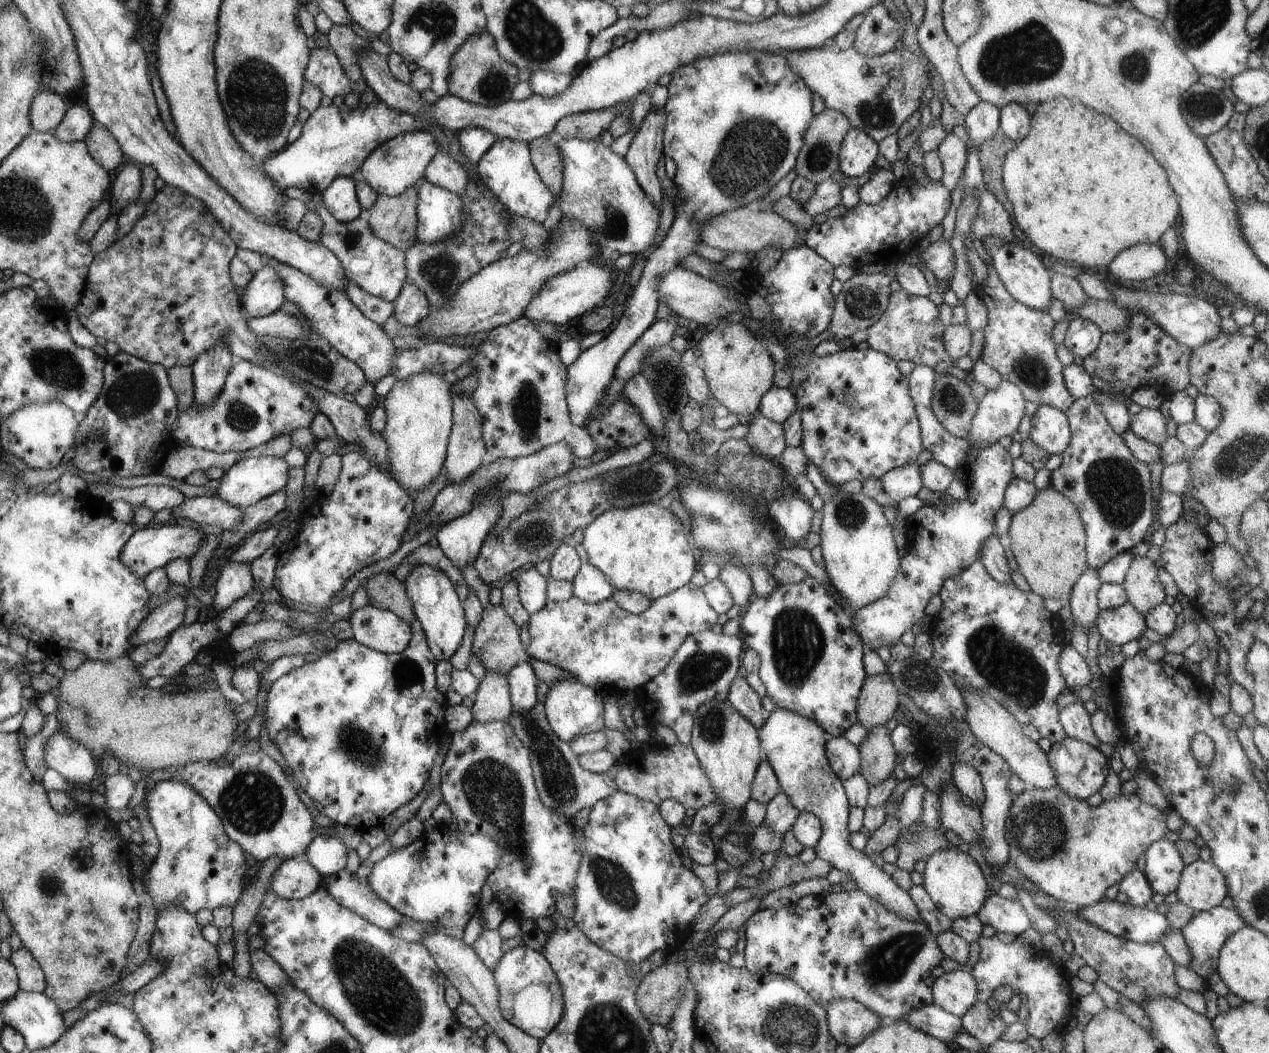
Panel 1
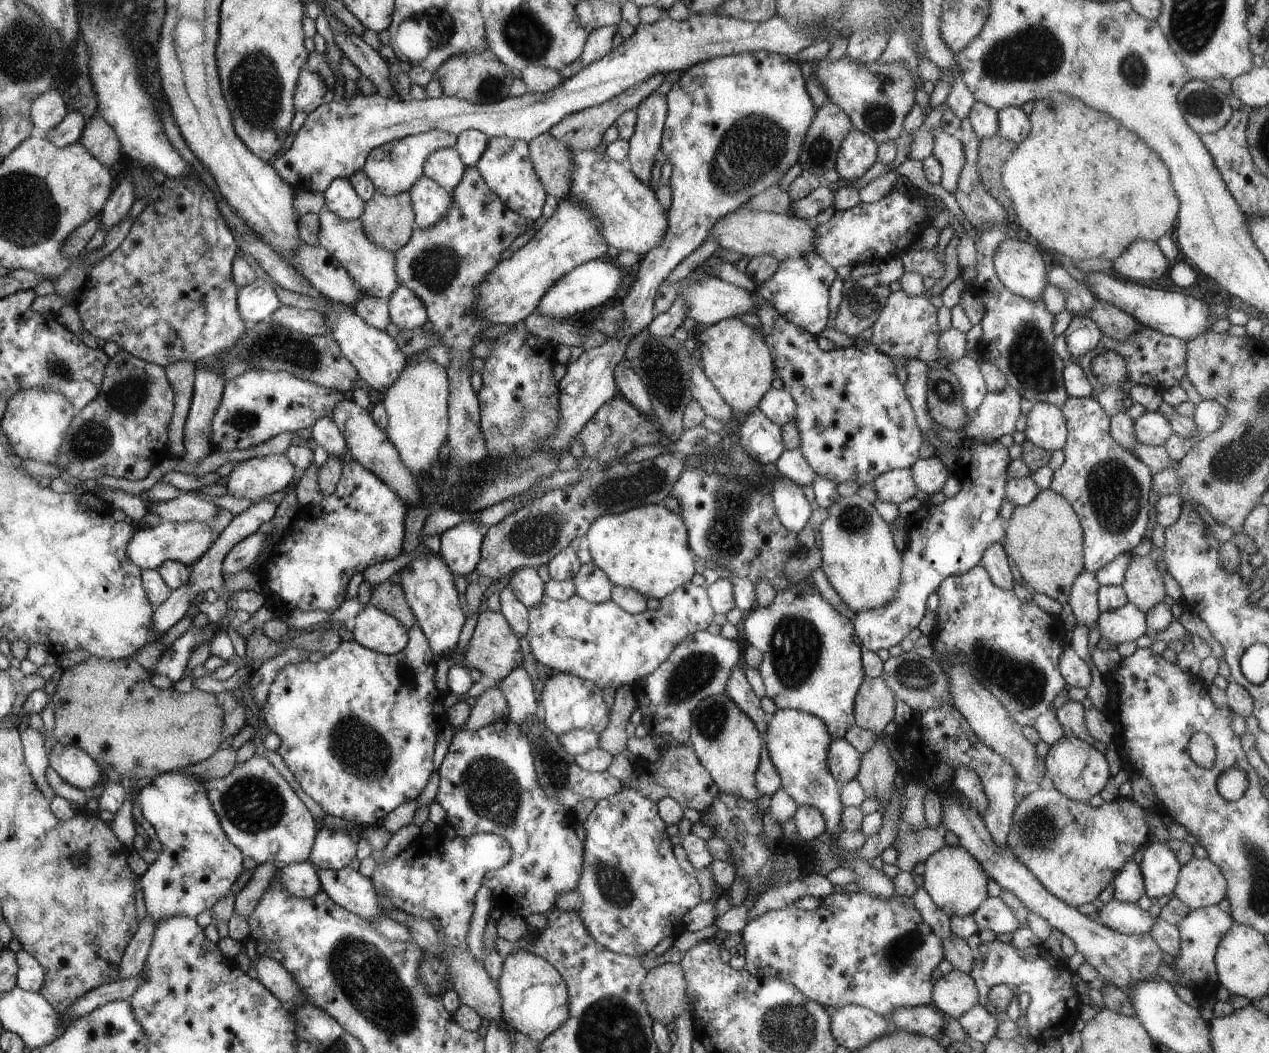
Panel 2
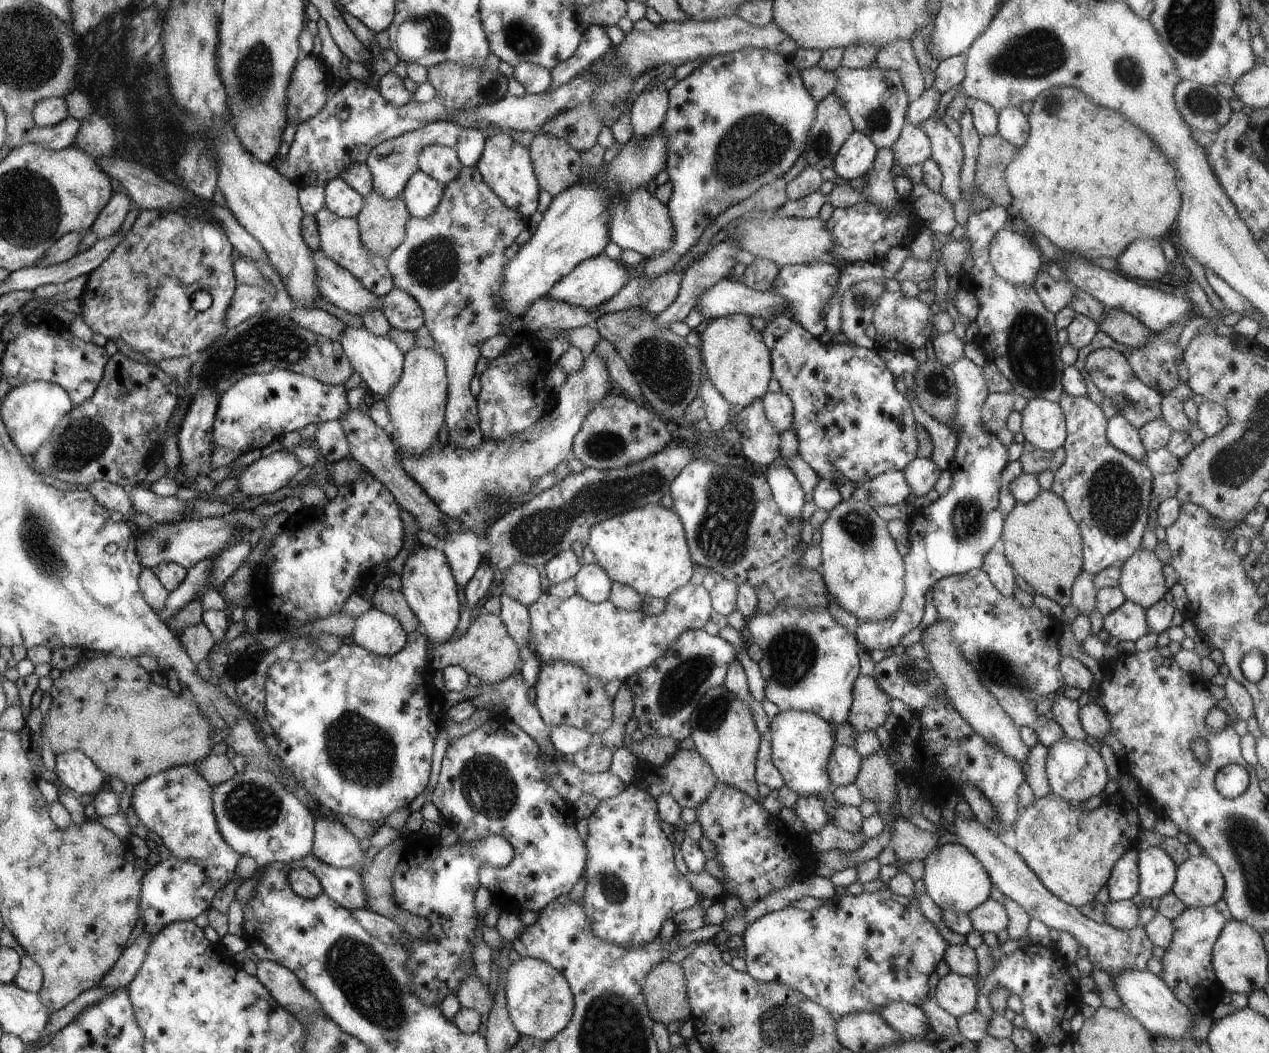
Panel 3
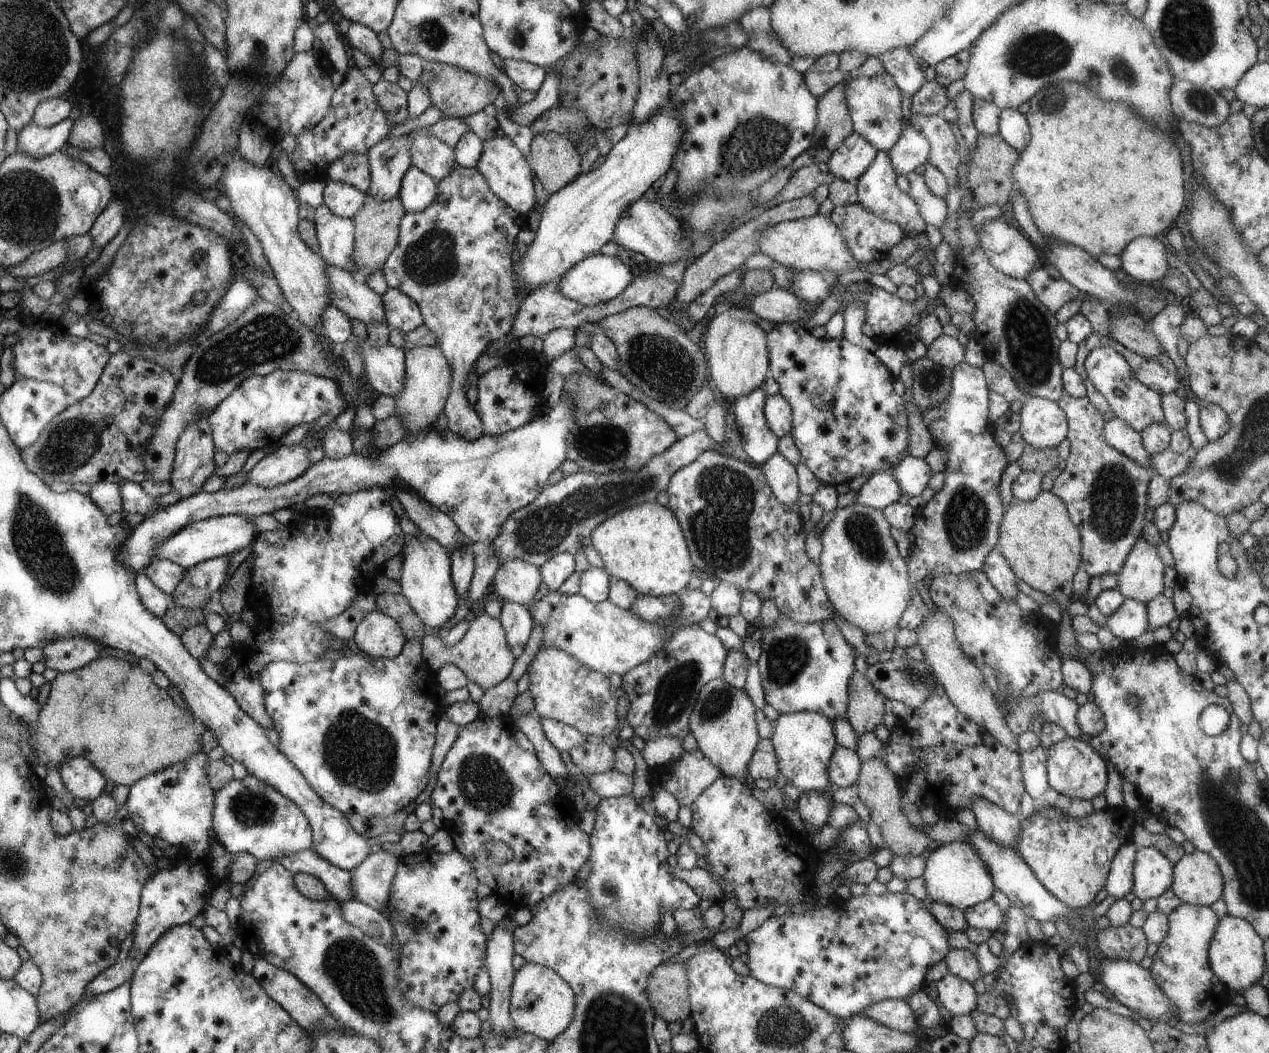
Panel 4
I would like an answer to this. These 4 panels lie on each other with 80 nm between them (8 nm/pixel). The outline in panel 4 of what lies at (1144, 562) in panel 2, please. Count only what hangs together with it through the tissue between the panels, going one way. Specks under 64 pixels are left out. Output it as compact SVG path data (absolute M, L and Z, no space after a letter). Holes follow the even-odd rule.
M1141 536L1117 575L1116 589L1146 605L1165 590L1164 568L1157 547Z

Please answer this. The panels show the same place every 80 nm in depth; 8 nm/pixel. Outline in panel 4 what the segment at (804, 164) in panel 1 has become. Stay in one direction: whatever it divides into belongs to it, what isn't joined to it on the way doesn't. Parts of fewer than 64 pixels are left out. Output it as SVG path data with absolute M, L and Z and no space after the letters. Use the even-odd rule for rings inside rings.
M844 83L834 86L817 100L817 124L810 149L815 162L819 163L827 162L832 152L854 131Z

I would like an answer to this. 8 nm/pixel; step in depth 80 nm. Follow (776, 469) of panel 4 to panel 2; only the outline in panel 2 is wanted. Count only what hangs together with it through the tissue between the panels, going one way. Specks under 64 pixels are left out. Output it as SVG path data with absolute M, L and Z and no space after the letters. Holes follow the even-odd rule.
M780 472L775 473L775 476L776 480L772 484L774 512L786 530L798 535L809 523L813 512L811 503L806 500L802 486Z

